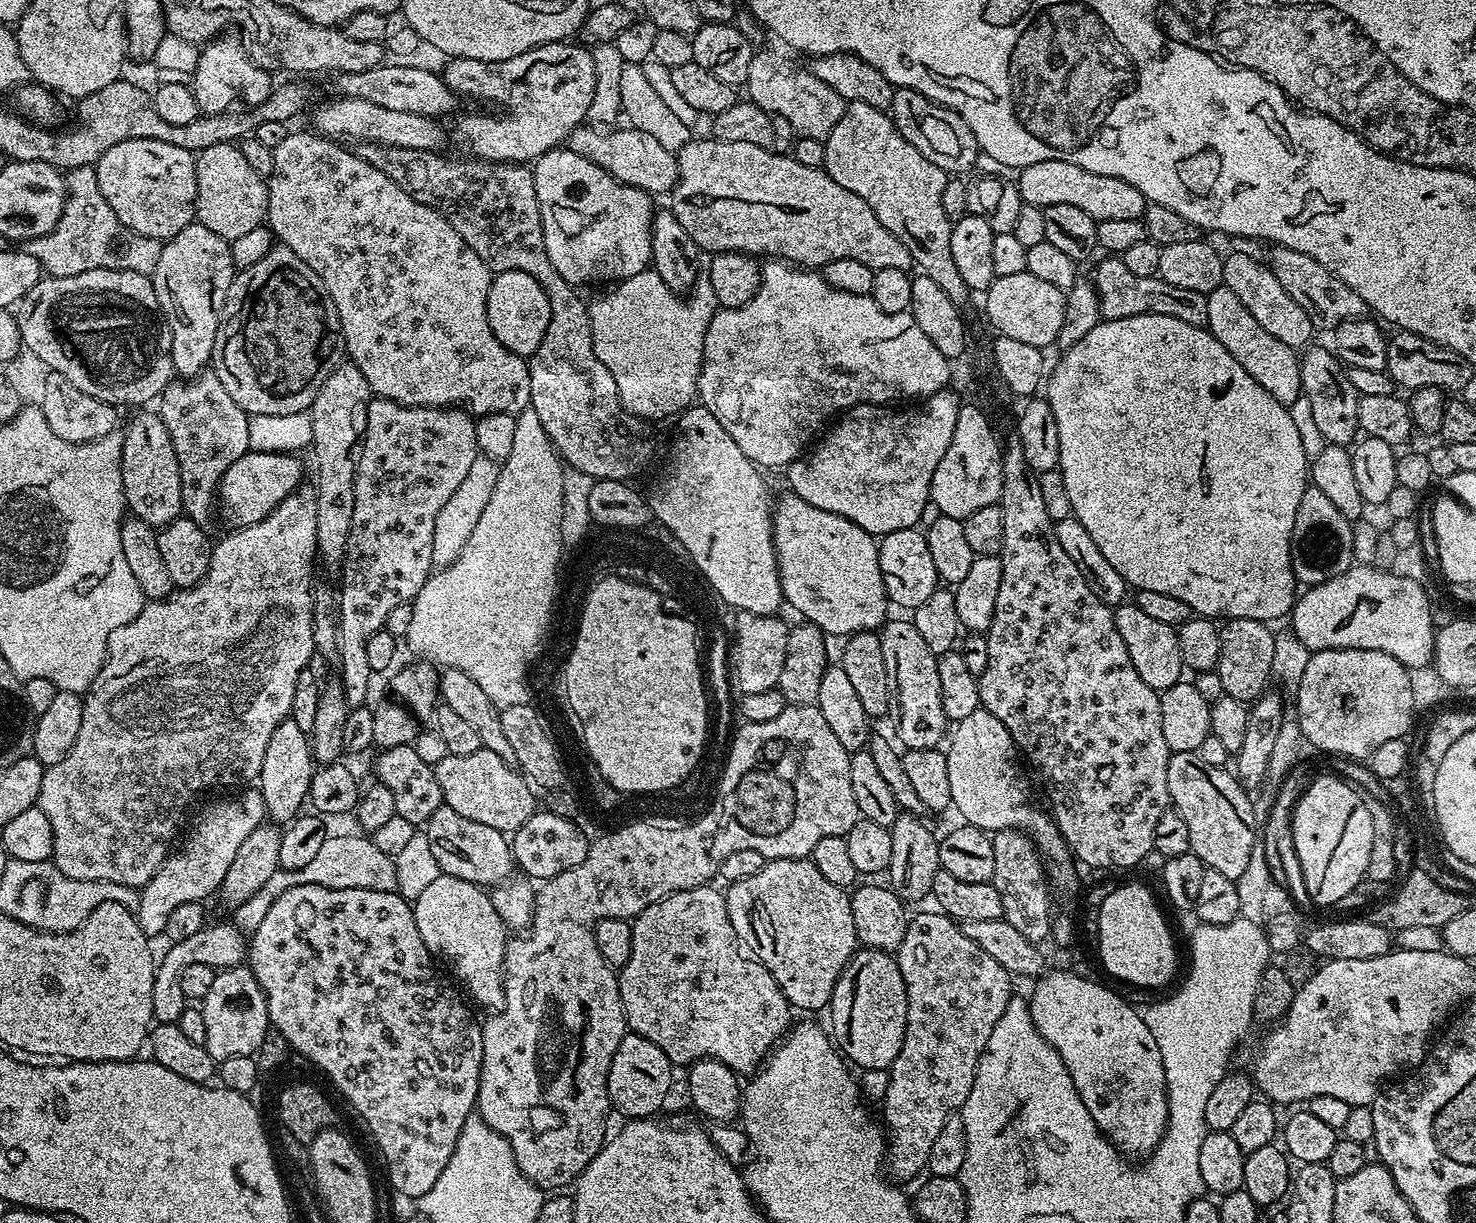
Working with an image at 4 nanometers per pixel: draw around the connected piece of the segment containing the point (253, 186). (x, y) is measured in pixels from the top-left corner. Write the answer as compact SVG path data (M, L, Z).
M235 143L206 146L195 153L196 157L196 215L195 223L208 227L229 242L242 238L250 230L261 227L268 214L268 185L265 177L256 173L254 166L246 162L242 150Z

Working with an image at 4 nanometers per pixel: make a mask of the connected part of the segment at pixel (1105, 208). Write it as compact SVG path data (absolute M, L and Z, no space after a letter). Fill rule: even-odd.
M1047 160L1046 162L1034 162L1030 166L1019 169L1020 180L1015 181L1016 189L1020 192L1023 203L1039 208L1059 206L1079 206L1085 214L1095 220L1106 218L1134 218L1141 219L1144 215L1146 201L1143 194L1132 186L1130 182L1124 182L1122 178L1110 178L1110 174L1094 174L1094 170L1082 170L1082 166L1074 166L1074 162L1062 162L1061 160Z

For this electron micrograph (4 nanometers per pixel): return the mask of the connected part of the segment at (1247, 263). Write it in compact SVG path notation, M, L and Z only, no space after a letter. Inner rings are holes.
M1248 252L1227 253L1224 256L1222 278L1223 287L1234 290L1242 306L1246 306L1252 317L1270 334L1274 334L1278 342L1286 342L1286 346L1300 350L1313 339L1311 336L1314 335L1314 329L1310 318L1306 318L1306 310L1302 310L1302 306L1298 306L1298 302L1294 302L1286 290L1282 290L1278 278L1274 278L1263 259L1255 260Z

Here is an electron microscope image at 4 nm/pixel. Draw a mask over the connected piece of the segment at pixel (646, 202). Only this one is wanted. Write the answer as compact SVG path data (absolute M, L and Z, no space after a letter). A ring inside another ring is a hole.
M567 146L552 148L534 161L534 186L538 194L538 206L542 214L542 230L546 242L546 254L554 262L554 270L574 286L596 284L599 280L619 282L629 280L634 274L645 271L652 263L652 208L653 197L615 180L605 168L599 168L593 160L586 159Z

